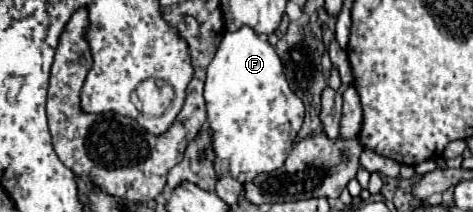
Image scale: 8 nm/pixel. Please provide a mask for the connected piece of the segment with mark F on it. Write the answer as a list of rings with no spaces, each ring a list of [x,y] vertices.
[[[240,27],[238,31],[224,35],[214,59],[208,65],[204,101],[208,127],[212,131],[212,149],[216,153],[214,171],[218,177],[234,177],[240,183],[248,183],[254,177],[272,173],[284,165],[304,121],[304,103],[296,97],[296,93],[292,93],[274,47],[268,41],[262,41],[250,27]]]

